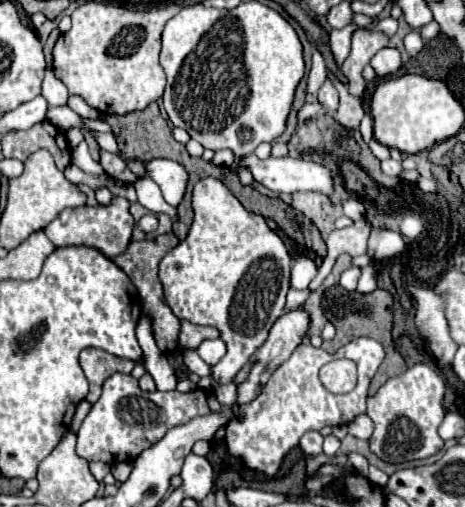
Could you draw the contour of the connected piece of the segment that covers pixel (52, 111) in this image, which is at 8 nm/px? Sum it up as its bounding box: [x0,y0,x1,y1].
[46,105,94,137]

